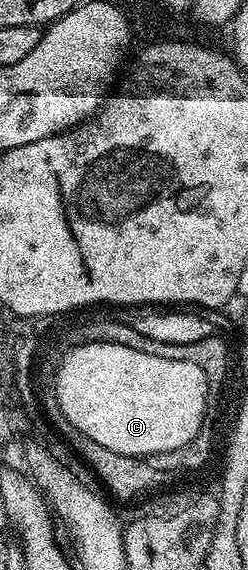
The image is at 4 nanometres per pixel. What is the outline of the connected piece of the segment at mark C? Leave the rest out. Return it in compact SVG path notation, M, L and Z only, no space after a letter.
M85 343L84 346L72 346L66 352L55 376L57 402L65 420L69 420L77 432L85 432L89 440L97 440L101 448L146 459L155 453L184 449L197 436L203 419L209 414L207 378L195 363L153 356L113 343Z

